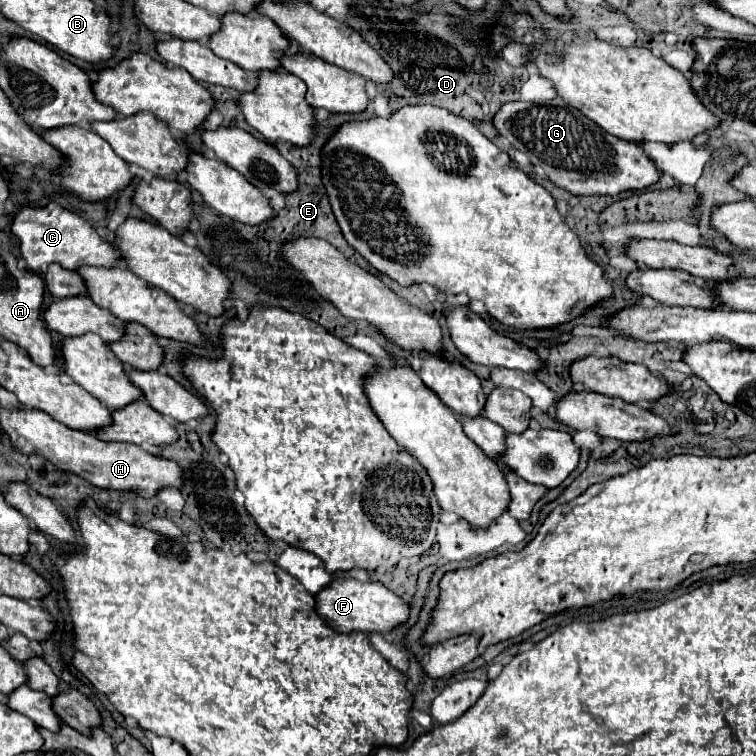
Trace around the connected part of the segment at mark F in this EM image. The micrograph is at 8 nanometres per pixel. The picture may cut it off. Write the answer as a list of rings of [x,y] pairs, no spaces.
[[[335,578],[333,584],[329,584],[323,592],[317,594],[317,610],[321,618],[327,622],[327,626],[343,634],[349,632],[389,634],[391,630],[403,626],[409,620],[409,604],[403,598],[399,598],[379,582],[359,582],[355,578],[347,580]]]

